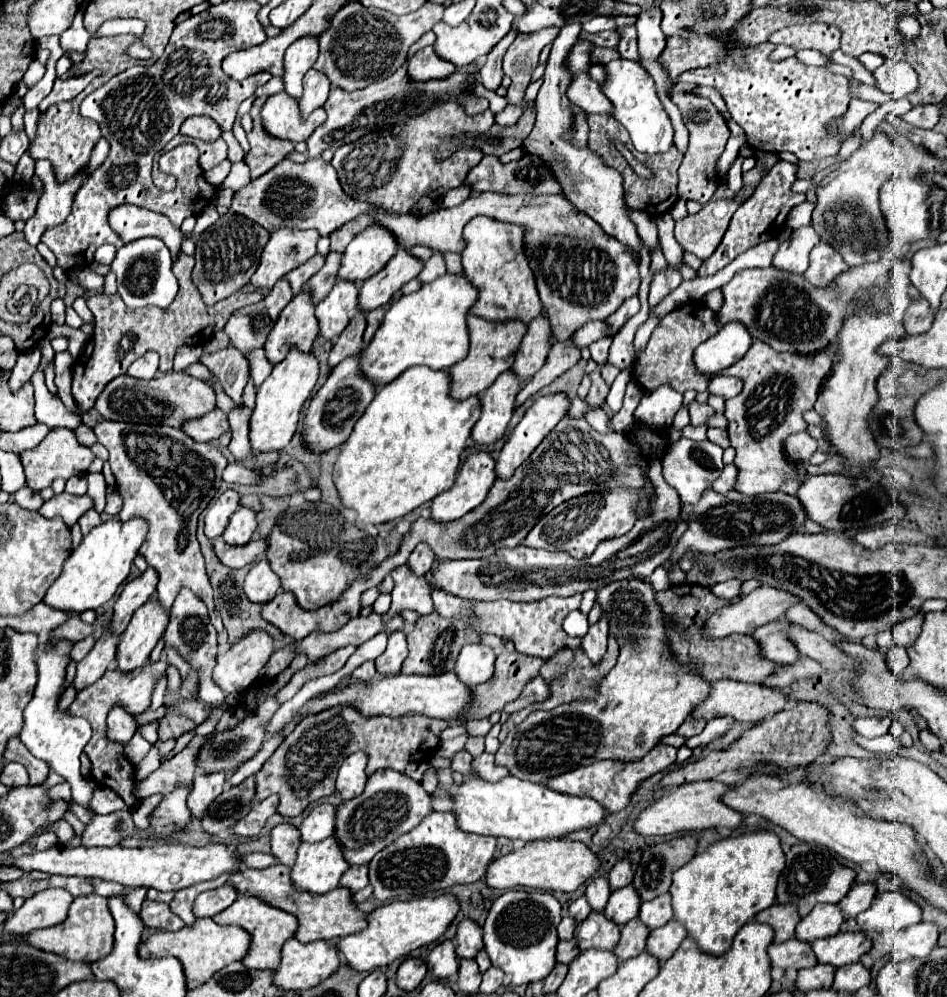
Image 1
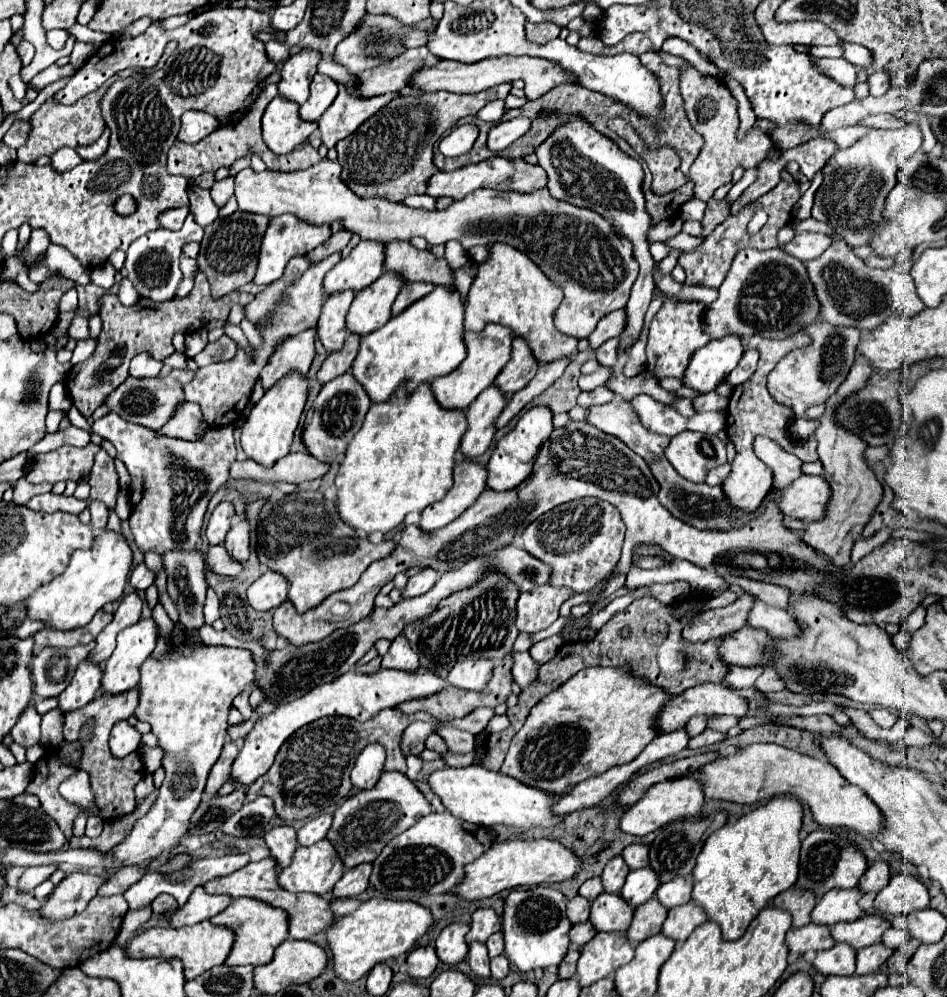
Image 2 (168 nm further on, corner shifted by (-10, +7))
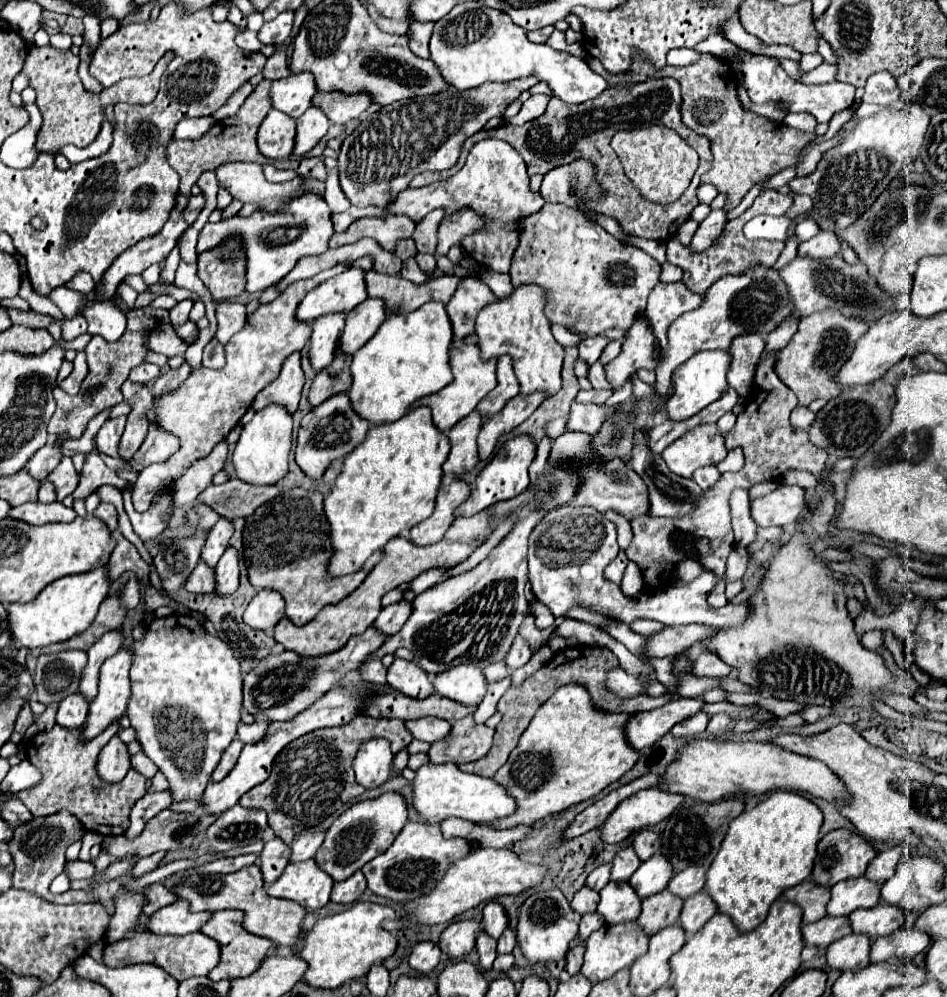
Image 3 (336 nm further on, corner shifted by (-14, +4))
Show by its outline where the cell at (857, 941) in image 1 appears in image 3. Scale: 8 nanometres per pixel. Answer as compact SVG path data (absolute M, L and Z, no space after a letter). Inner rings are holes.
M879 903L871 909L857 909L849 915L851 927L855 933L865 933L871 937L871 941L891 935L891 931L899 929L905 921L905 911L897 905Z

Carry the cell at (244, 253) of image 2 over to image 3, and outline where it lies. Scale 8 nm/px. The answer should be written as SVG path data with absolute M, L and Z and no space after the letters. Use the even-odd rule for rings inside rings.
M229 239L223 243L223 247L215 247L211 251L205 251L199 255L199 269L197 269L199 279L203 285L211 291L213 301L229 301L245 291L245 259L243 259L243 247L239 239Z

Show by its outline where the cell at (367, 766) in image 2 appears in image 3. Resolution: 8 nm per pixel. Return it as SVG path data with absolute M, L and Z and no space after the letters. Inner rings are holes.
M369 739L361 743L355 759L353 771L357 775L357 783L365 789L375 789L383 785L391 775L391 761L393 753L389 749L387 739Z

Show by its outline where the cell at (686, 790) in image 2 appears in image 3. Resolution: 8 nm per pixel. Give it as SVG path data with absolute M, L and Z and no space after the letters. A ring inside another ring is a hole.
M657 787L641 789L629 799L623 799L607 817L601 825L601 839L605 843L621 843L629 835L669 817L683 799L683 795L659 791Z

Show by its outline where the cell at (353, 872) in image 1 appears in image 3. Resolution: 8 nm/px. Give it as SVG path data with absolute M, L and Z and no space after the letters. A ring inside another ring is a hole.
M357 871L355 875L351 875L349 879L345 881L339 881L333 885L333 891L331 891L331 901L333 903L355 903L363 891L365 891L367 883L363 879L363 873Z

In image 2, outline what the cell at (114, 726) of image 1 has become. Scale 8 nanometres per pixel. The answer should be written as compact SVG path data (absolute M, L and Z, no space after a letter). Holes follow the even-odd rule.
M119 720L113 726L109 746L111 746L111 752L115 758L123 758L123 756L135 752L139 748L139 742L141 742L141 732L135 726L131 726L127 720Z

